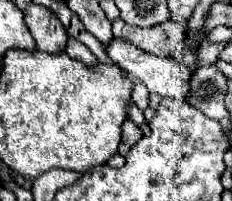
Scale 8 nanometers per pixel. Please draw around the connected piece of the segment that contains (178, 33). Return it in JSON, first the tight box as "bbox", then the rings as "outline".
{"bbox":[112,18,186,56],"outline":[[[120,18],[112,24],[112,34],[118,40],[128,40],[136,48],[156,54],[156,56],[172,56],[174,52],[180,52],[184,40],[186,40],[186,26],[168,20],[154,28],[132,28],[124,24]]]}

